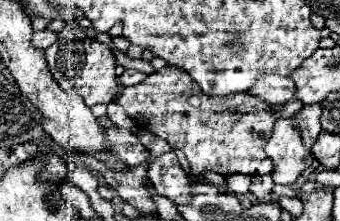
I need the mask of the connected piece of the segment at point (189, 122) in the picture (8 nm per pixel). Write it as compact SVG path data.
M165 67L149 75L143 83L123 89L117 103L139 127L165 139L171 149L183 151L193 173L215 171L225 177L235 173L265 175L273 167L265 145L271 137L275 117L267 109L269 105L257 97L247 93L207 97L187 71Z

